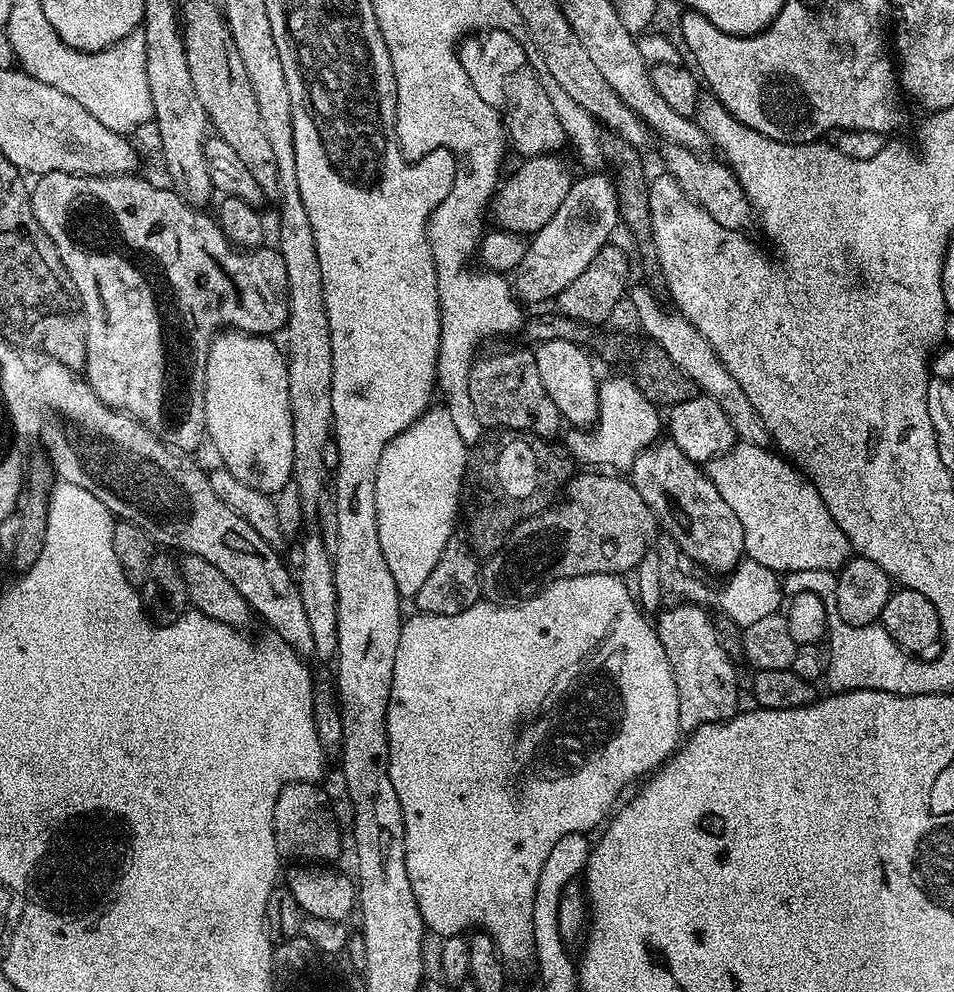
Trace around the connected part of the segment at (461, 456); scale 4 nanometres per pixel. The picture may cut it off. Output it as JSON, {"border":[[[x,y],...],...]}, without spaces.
{"border":[[[442,406],[429,407],[402,434],[398,434],[382,450],[376,475],[376,509],[378,510],[378,542],[382,542],[382,558],[390,566],[394,586],[398,586],[401,597],[415,598],[422,590],[422,582],[430,575],[430,570],[438,566],[442,550],[453,539],[452,527],[456,524],[456,511],[462,508],[464,471],[468,465],[469,445],[458,438],[458,430],[450,419],[450,414]]]}

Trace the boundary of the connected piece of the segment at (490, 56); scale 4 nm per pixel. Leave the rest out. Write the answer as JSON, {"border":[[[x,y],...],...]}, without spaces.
{"border":[[[480,30],[459,41],[458,51],[466,78],[478,90],[478,98],[486,102],[500,117],[507,139],[521,153],[521,157],[547,156],[565,147],[562,122],[538,78],[530,66],[523,43],[502,30]]]}

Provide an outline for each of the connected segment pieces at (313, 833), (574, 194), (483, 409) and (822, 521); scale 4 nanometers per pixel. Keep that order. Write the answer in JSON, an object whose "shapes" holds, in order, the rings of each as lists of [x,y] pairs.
{"shapes":[[[[319,783],[285,784],[274,806],[276,850],[285,861],[334,862],[340,856],[340,824]]],[[[600,170],[584,175],[588,176],[573,179],[570,194],[562,198],[562,206],[558,206],[554,218],[527,241],[526,254],[514,273],[515,295],[525,305],[548,300],[551,296],[558,298],[562,290],[594,262],[598,250],[613,239],[612,231],[621,223],[613,177],[603,176]]],[[[535,351],[500,352],[497,356],[482,356],[473,363],[470,370],[470,398],[474,402],[474,414],[478,414],[485,429],[523,432],[533,438],[553,438],[552,436],[558,435],[560,426],[562,427],[562,419],[558,407],[554,406],[550,395],[546,394],[546,389],[538,376]]],[[[737,442],[726,454],[709,460],[706,471],[726,506],[742,522],[747,559],[779,574],[798,570],[835,573],[849,561],[848,536],[830,516],[818,490],[771,447]]]]}

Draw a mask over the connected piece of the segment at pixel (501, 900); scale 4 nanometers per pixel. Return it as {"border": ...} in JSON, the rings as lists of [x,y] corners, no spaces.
{"border":[[[586,574],[586,575],[585,575],[585,576],[575,576],[575,577],[574,577],[574,578],[566,578],[566,579],[565,579],[565,580],[555,580],[555,581],[554,581],[554,582],[553,582],[553,584],[550,584],[550,585],[547,585],[547,586],[545,586],[545,587],[543,587],[543,588],[541,588],[541,589],[540,589],[540,591],[539,591],[539,592],[537,592],[537,593],[536,593],[536,595],[535,595],[535,596],[532,596],[532,597],[531,597],[531,598],[530,598],[530,599],[529,599],[529,600],[526,600],[526,601],[523,601],[523,603],[521,603],[521,604],[520,604],[520,605],[519,605],[519,606],[517,606],[517,605],[516,605],[516,604],[506,604],[506,605],[502,605],[502,604],[490,604],[490,603],[487,603],[487,602],[478,602],[478,603],[476,603],[476,604],[475,604],[475,605],[474,605],[474,606],[470,606],[470,607],[469,607],[469,608],[467,608],[467,609],[466,609],[466,610],[462,610],[462,614],[412,614],[412,617],[410,617],[410,618],[409,618],[409,620],[408,620],[408,617],[407,617],[407,619],[405,619],[405,620],[404,620],[404,621],[403,621],[403,623],[401,623],[401,626],[400,626],[400,637],[399,637],[399,638],[398,638],[398,654],[397,654],[397,655],[396,655],[396,657],[395,657],[395,658],[394,658],[394,678],[393,678],[393,679],[392,679],[392,697],[391,697],[391,698],[390,698],[390,702],[389,702],[389,703],[388,703],[388,773],[389,773],[389,774],[390,774],[390,782],[394,782],[394,794],[398,794],[398,802],[402,802],[402,818],[403,818],[403,819],[404,819],[404,841],[405,841],[405,842],[406,842],[406,874],[410,874],[410,886],[411,886],[411,887],[412,887],[412,889],[413,889],[413,890],[414,890],[414,898],[415,898],[415,899],[416,899],[416,901],[417,901],[417,902],[418,902],[418,910],[419,910],[419,911],[420,911],[420,913],[421,913],[421,914],[422,914],[422,918],[423,918],[423,919],[424,919],[424,927],[425,927],[425,929],[427,929],[427,931],[428,931],[428,932],[429,932],[429,933],[431,933],[431,935],[432,935],[432,932],[433,932],[433,934],[434,934],[434,935],[436,935],[436,936],[437,936],[437,938],[443,938],[443,937],[445,937],[445,936],[459,936],[459,935],[461,935],[461,934],[464,934],[464,933],[467,933],[467,932],[468,932],[468,931],[469,931],[469,930],[468,930],[468,929],[467,929],[467,928],[472,928],[472,929],[471,929],[471,930],[483,930],[483,931],[485,931],[485,932],[487,932],[487,933],[488,933],[488,935],[489,935],[489,936],[491,936],[491,937],[492,937],[492,940],[493,940],[493,941],[494,941],[494,942],[495,942],[495,943],[496,943],[496,949],[497,949],[497,950],[499,950],[499,952],[500,952],[500,955],[501,955],[501,957],[503,957],[503,959],[504,959],[504,960],[505,960],[505,961],[508,961],[508,962],[511,962],[511,960],[513,960],[513,962],[514,962],[514,963],[516,963],[516,964],[524,964],[524,963],[526,963],[526,962],[527,962],[527,960],[528,960],[528,963],[529,963],[529,961],[531,961],[531,960],[532,960],[532,959],[533,959],[533,956],[534,956],[534,890],[538,890],[538,877],[539,877],[539,876],[540,876],[540,875],[541,875],[541,874],[542,874],[542,865],[544,865],[544,864],[545,864],[545,863],[546,863],[546,858],[547,858],[547,856],[549,856],[549,854],[550,854],[550,849],[552,849],[552,848],[553,848],[553,847],[554,847],[554,845],[556,845],[556,844],[557,844],[557,842],[558,842],[558,841],[560,841],[560,840],[561,840],[561,839],[562,839],[562,838],[566,838],[566,834],[574,834],[574,833],[575,833],[575,832],[582,832],[582,833],[585,833],[585,834],[588,834],[588,833],[591,833],[591,831],[590,831],[590,830],[591,830],[591,828],[596,828],[596,827],[597,827],[597,828],[596,828],[596,829],[599,829],[599,828],[600,828],[600,827],[601,827],[601,825],[603,825],[603,824],[604,824],[604,823],[605,823],[605,821],[607,821],[607,820],[608,820],[608,819],[609,819],[609,816],[610,816],[610,813],[611,813],[611,812],[612,812],[612,811],[613,811],[613,809],[615,809],[615,808],[616,808],[616,807],[617,807],[617,804],[616,804],[616,799],[618,799],[618,798],[619,798],[619,796],[620,796],[620,791],[622,791],[622,790],[623,790],[623,788],[624,788],[624,787],[626,787],[626,786],[627,786],[627,784],[632,784],[632,783],[634,783],[634,782],[635,782],[635,780],[636,780],[636,779],[638,779],[638,780],[637,780],[637,781],[639,781],[639,780],[640,780],[640,779],[641,779],[641,778],[644,778],[644,777],[647,777],[647,776],[648,776],[648,775],[649,775],[649,774],[651,774],[651,773],[653,773],[653,772],[655,772],[655,771],[656,771],[656,769],[657,769],[657,768],[659,768],[659,767],[660,767],[660,765],[661,765],[661,764],[663,764],[663,763],[664,763],[664,761],[665,761],[665,760],[667,760],[667,759],[668,759],[668,757],[669,757],[669,756],[671,756],[671,755],[672,755],[672,753],[673,753],[673,752],[675,752],[675,751],[676,751],[676,749],[677,749],[677,747],[678,747],[678,745],[679,745],[679,744],[680,744],[680,743],[681,743],[681,740],[682,740],[682,729],[681,729],[681,726],[680,726],[680,723],[679,723],[679,722],[678,722],[678,702],[679,702],[679,701],[680,701],[680,699],[679,699],[679,698],[678,698],[678,686],[674,686],[674,674],[673,674],[673,673],[672,673],[672,671],[671,671],[671,670],[670,670],[670,662],[669,662],[669,661],[668,661],[668,659],[667,659],[667,658],[666,658],[666,650],[662,650],[662,642],[661,642],[661,641],[660,641],[660,639],[659,639],[659,638],[658,638],[658,634],[657,634],[657,633],[656,633],[656,629],[655,629],[655,627],[654,627],[654,624],[653,624],[653,621],[652,621],[652,620],[651,620],[651,619],[649,619],[649,620],[647,620],[647,618],[646,618],[646,617],[644,617],[644,616],[643,616],[643,614],[642,614],[642,613],[640,613],[640,610],[642,610],[642,608],[641,608],[641,605],[640,605],[640,604],[639,604],[639,603],[638,603],[638,600],[637,600],[637,597],[636,597],[636,596],[635,596],[635,595],[634,595],[634,592],[633,592],[633,589],[632,589],[632,588],[631,588],[631,587],[630,587],[630,589],[628,589],[628,588],[627,588],[627,586],[626,586],[626,585],[624,585],[624,584],[623,584],[623,582],[622,582],[622,581],[623,581],[623,579],[621,579],[621,577],[620,577],[620,576],[611,576],[611,575],[610,575],[610,574]]]}

